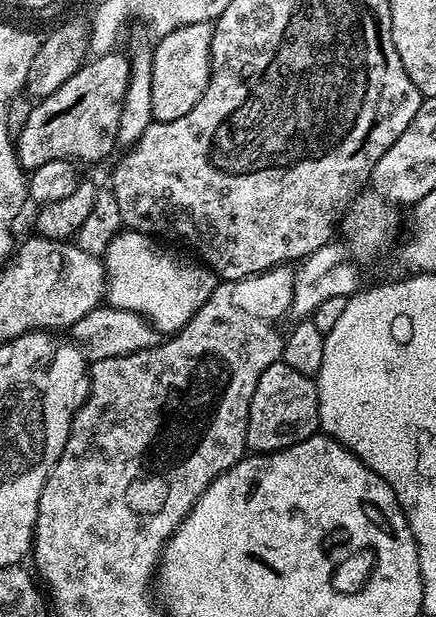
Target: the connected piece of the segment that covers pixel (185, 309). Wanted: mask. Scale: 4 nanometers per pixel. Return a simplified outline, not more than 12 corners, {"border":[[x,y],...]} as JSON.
{"border":[[129,228],[102,254],[106,301],[178,333],[217,292],[195,265]]}

